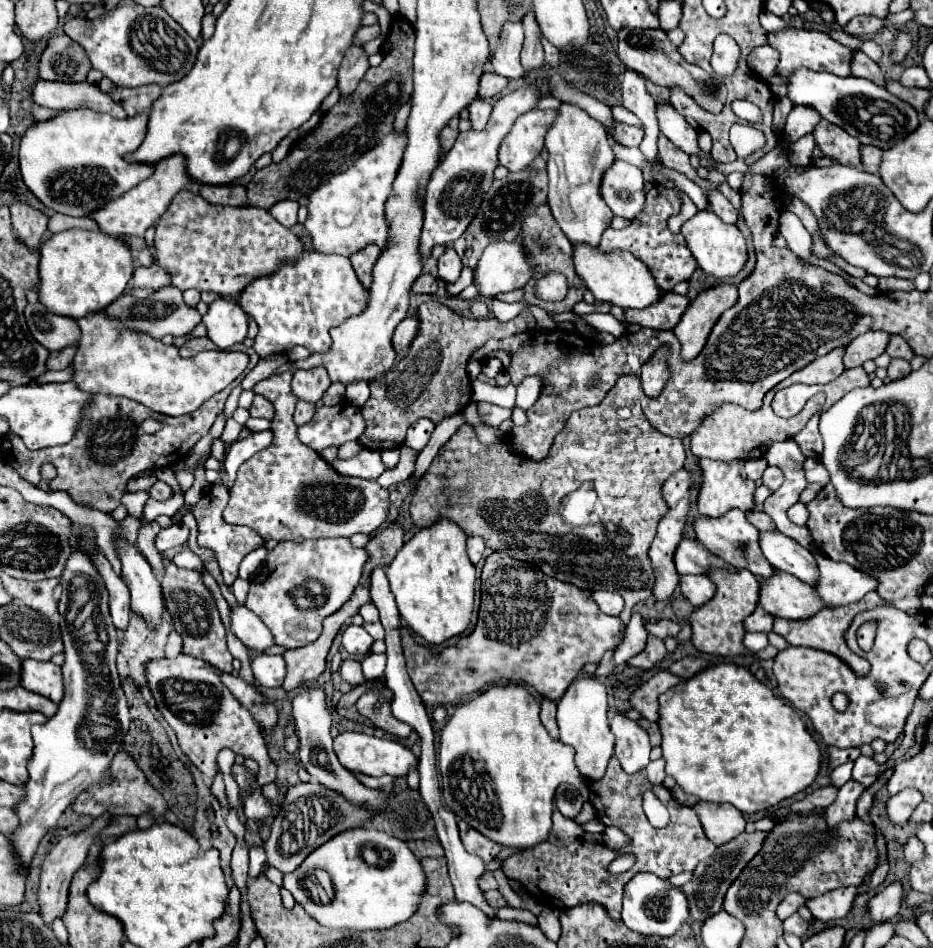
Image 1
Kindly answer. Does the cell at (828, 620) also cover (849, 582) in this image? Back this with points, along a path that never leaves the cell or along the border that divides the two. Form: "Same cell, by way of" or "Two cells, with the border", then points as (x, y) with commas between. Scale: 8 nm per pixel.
Two cells, with the border (827, 608), (835, 608), (843, 605), (848, 605), (849, 603), (855, 603), (855, 601), (860, 601), (867, 593), (870, 593), (871, 591), (876, 591)

